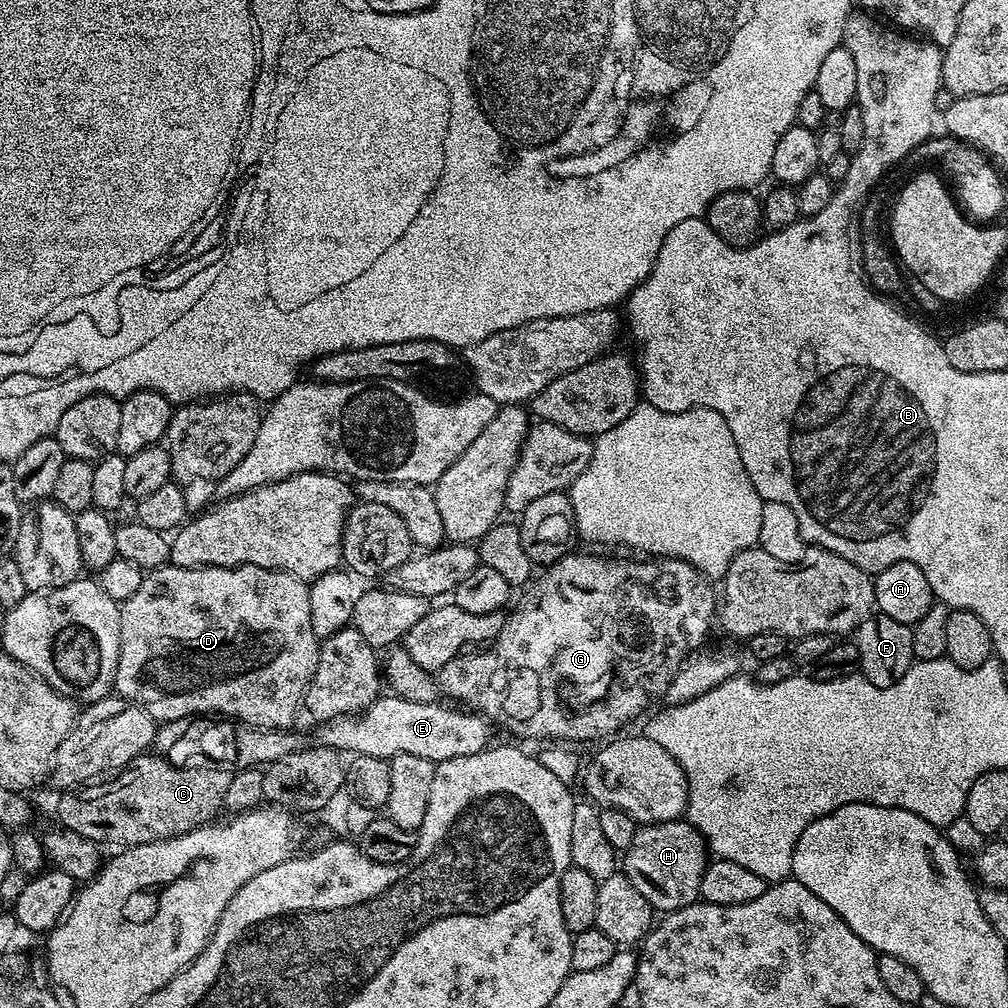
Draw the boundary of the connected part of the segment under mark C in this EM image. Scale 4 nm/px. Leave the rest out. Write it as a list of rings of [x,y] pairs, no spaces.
[[[141,754],[127,765],[128,776],[119,780],[115,775],[103,782],[92,782],[79,790],[68,790],[56,804],[59,822],[65,829],[76,831],[82,838],[116,846],[148,844],[152,840],[169,840],[186,834],[195,828],[203,828],[217,819],[220,807],[225,807],[226,794],[230,790],[233,773],[224,766],[206,768],[179,768],[159,754]]]

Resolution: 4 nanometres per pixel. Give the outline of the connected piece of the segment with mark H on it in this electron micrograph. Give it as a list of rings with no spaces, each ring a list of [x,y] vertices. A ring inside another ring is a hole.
[[[687,819],[667,820],[657,824],[641,823],[632,836],[632,845],[623,856],[623,871],[638,890],[638,894],[642,894],[642,898],[646,898],[646,902],[650,902],[650,906],[657,913],[676,912],[679,908],[685,908],[700,900],[700,883],[702,874],[710,863],[710,853],[704,835],[693,824],[689,824]]]

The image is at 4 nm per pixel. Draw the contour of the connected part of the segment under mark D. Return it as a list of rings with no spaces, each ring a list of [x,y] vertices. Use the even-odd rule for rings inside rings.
[[[169,563],[163,568],[151,569],[145,575],[137,592],[123,601],[120,613],[120,661],[116,671],[115,691],[134,704],[141,704],[157,722],[164,720],[183,721],[185,716],[219,714],[224,718],[237,716],[245,725],[257,728],[291,729],[296,720],[296,711],[301,711],[302,701],[322,664],[322,640],[317,627],[311,622],[311,594],[309,585],[299,576],[293,576],[279,568],[259,568],[243,564],[237,568],[183,568]]]

